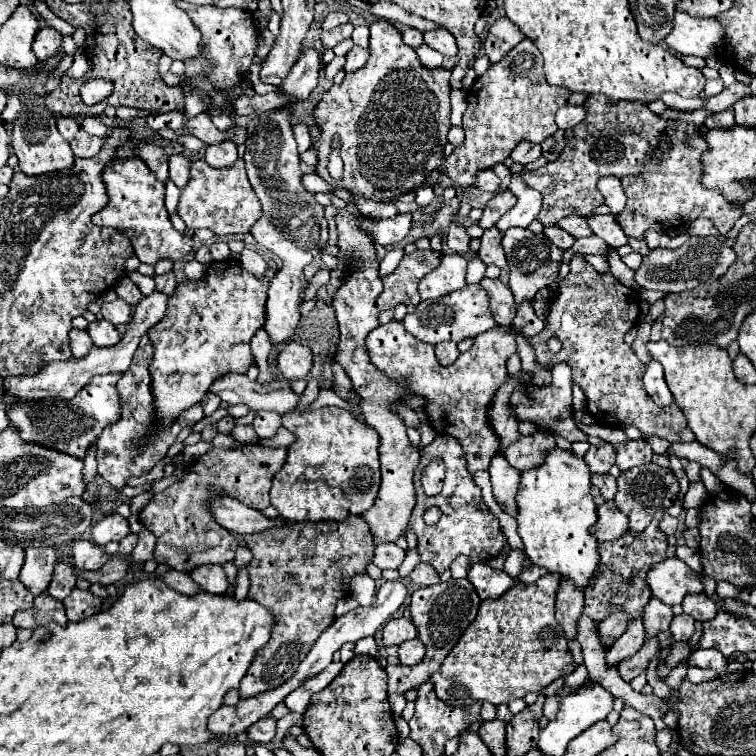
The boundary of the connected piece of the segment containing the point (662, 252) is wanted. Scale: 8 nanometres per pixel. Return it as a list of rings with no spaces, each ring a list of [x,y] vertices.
[[[691,236],[691,240],[687,244],[683,244],[681,248],[675,248],[675,250],[655,248],[647,256],[643,256],[641,266],[635,270],[635,282],[641,288],[661,290],[663,294],[683,292],[683,290],[691,290],[691,288],[699,286],[701,282],[723,276],[733,262],[735,262],[735,250],[727,248],[721,238]]]

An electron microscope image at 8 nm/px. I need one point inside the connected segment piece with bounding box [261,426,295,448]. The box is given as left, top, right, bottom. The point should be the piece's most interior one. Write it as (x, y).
(284, 437)

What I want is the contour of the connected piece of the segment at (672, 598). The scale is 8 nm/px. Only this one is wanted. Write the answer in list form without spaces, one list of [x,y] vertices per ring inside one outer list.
[[[667,558],[651,566],[651,572],[647,572],[647,584],[653,598],[667,606],[681,604],[687,594],[703,592],[701,576],[679,558]]]

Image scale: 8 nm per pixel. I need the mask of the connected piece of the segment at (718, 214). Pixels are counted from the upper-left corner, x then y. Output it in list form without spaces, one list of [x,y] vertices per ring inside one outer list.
[[[667,124],[665,138],[657,148],[657,168],[643,172],[643,176],[625,176],[621,178],[623,190],[627,194],[627,206],[617,216],[621,228],[627,236],[643,238],[643,232],[662,225],[662,231],[685,225],[695,218],[709,218],[715,222],[719,232],[725,236],[733,224],[743,216],[743,204],[731,204],[721,192],[707,190],[701,184],[701,156],[711,146],[705,142],[705,136],[699,136],[699,128],[691,124]]]

